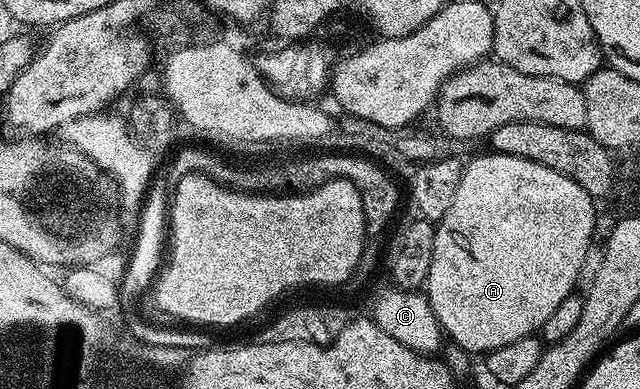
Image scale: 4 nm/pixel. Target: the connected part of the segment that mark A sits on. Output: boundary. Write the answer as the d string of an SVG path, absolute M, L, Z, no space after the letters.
M497 153L482 154L475 154L463 166L460 189L456 189L456 197L452 197L452 209L448 209L448 213L444 213L444 217L437 220L434 229L436 245L432 249L432 269L428 269L424 288L424 294L430 300L439 325L448 339L471 353L477 353L477 351L489 353L500 349L500 345L509 345L512 341L520 341L520 337L528 337L541 332L544 321L548 321L548 316L557 309L560 301L564 301L564 297L568 297L577 288L574 286L578 283L578 274L581 273L582 266L586 263L586 254L589 253L590 242L594 239L594 203L596 203L595 196L580 189L576 181L536 161Z

